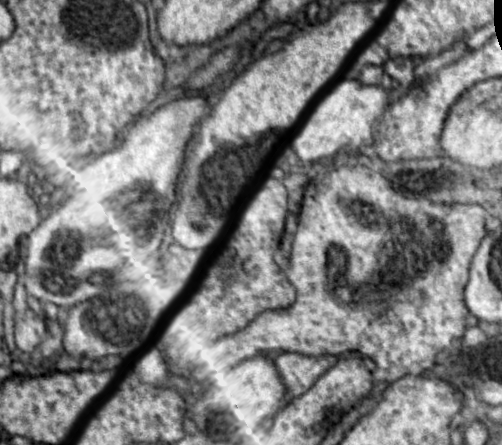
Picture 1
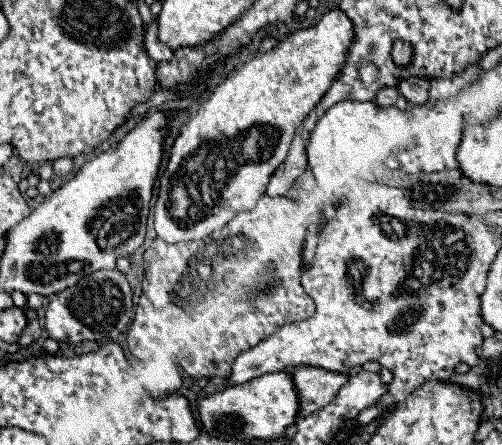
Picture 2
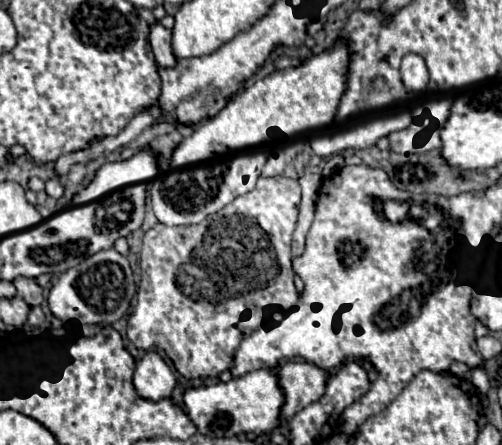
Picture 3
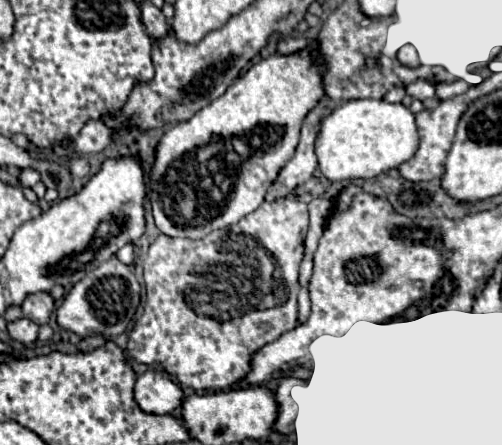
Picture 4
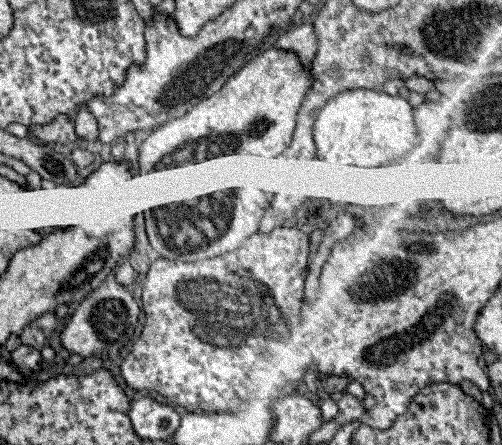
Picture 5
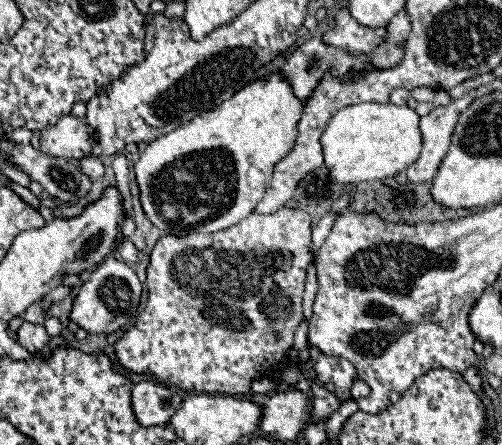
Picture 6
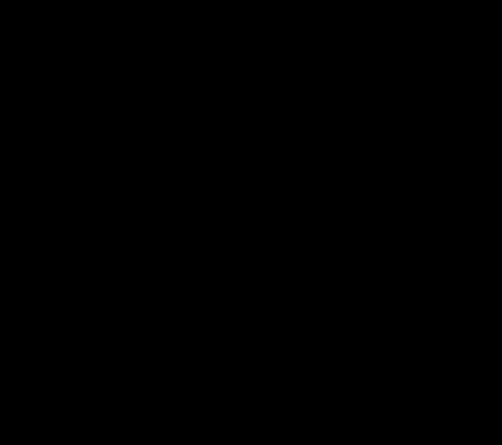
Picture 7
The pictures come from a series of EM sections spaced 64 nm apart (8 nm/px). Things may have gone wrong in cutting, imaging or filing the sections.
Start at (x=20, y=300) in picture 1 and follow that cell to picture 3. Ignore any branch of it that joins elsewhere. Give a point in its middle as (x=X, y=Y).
(x=4, y=290)

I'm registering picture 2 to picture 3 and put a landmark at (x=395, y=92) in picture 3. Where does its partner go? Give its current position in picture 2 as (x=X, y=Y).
(x=384, y=72)

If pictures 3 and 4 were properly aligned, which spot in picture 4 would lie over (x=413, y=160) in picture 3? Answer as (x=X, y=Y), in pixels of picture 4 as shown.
(x=421, y=186)

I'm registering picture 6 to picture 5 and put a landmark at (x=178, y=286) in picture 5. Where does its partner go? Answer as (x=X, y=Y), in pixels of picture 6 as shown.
(x=180, y=262)

